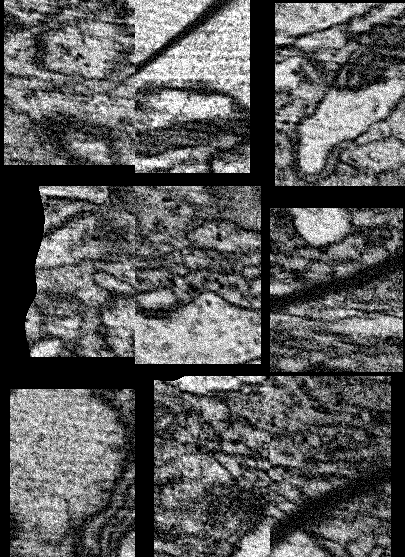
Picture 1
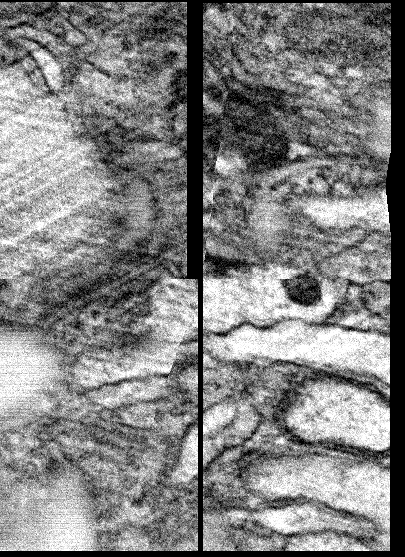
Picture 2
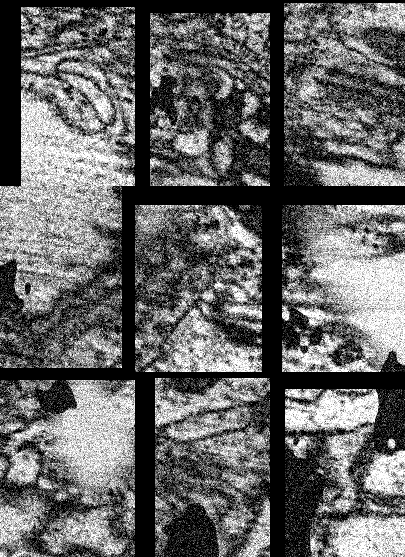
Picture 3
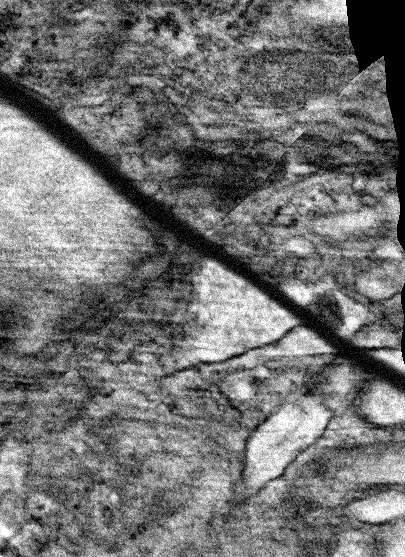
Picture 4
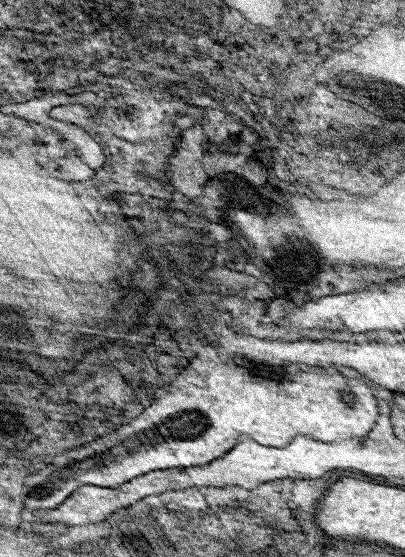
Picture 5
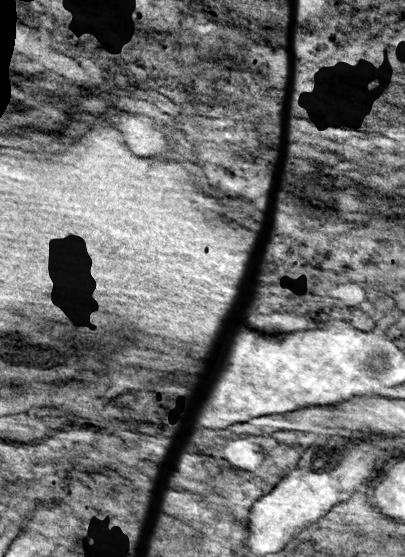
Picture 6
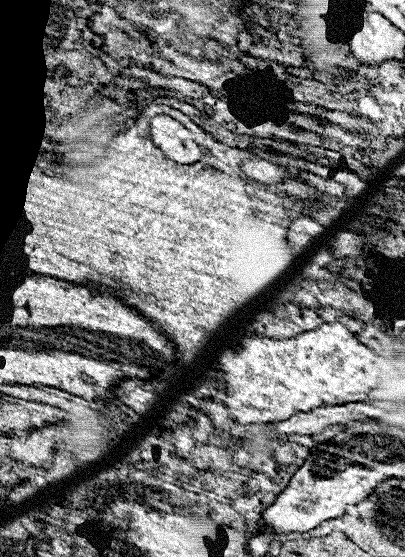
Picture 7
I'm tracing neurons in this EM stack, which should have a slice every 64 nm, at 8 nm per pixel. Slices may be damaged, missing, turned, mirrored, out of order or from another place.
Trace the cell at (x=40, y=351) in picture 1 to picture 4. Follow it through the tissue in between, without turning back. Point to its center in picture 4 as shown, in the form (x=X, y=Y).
(x=7, y=482)

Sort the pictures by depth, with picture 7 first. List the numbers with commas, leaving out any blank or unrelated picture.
7, 1, 6, 4, 2, 3, 5

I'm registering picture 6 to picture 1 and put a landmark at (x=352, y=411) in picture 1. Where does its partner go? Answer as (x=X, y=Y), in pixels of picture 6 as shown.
(x=242, y=22)

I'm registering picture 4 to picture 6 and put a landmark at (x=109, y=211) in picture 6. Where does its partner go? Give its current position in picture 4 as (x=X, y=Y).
(x=27, y=163)

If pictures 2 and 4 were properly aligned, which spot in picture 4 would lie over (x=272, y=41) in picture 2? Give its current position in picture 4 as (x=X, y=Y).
(x=227, y=91)

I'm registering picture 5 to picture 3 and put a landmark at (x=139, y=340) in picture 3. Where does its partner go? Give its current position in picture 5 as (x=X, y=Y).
(x=157, y=375)

